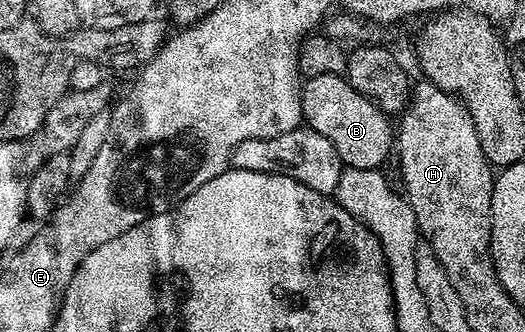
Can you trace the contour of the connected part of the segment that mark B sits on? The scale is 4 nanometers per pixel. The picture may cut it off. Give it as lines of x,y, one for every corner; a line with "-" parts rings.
326,75
325,77
313,77
302,84
303,92
303,117
306,126
311,127
321,137
327,138
333,149
341,157
344,167
353,169
379,169
388,162
393,151
393,123
389,116
382,111
369,97
357,93
353,85
348,83
343,75

